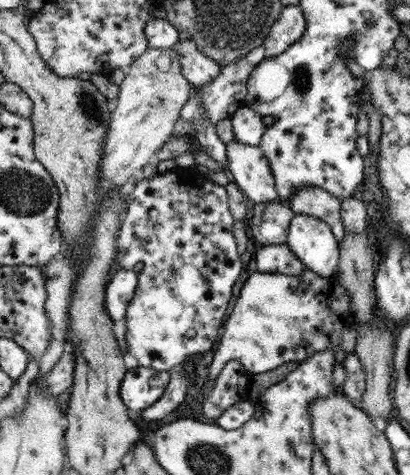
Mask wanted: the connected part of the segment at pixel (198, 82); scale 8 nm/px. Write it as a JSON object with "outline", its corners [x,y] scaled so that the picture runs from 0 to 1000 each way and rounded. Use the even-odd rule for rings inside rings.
{"outline":[[[437,82],[417,101],[432,116],[441,154],[468,181],[493,183],[534,156],[537,141],[488,112],[466,82]]]}

